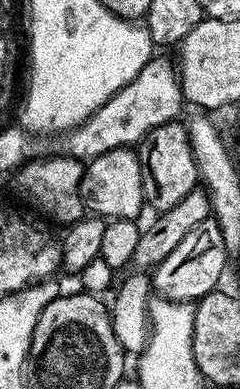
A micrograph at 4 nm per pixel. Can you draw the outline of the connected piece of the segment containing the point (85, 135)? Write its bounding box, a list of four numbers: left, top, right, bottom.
[60,55,182,159]

